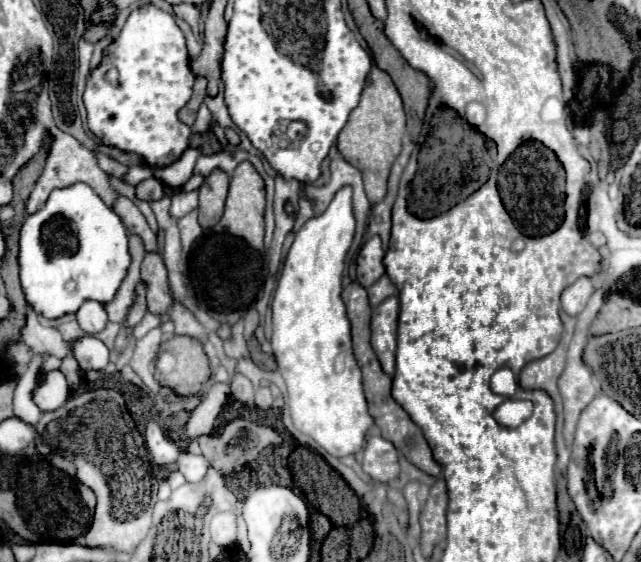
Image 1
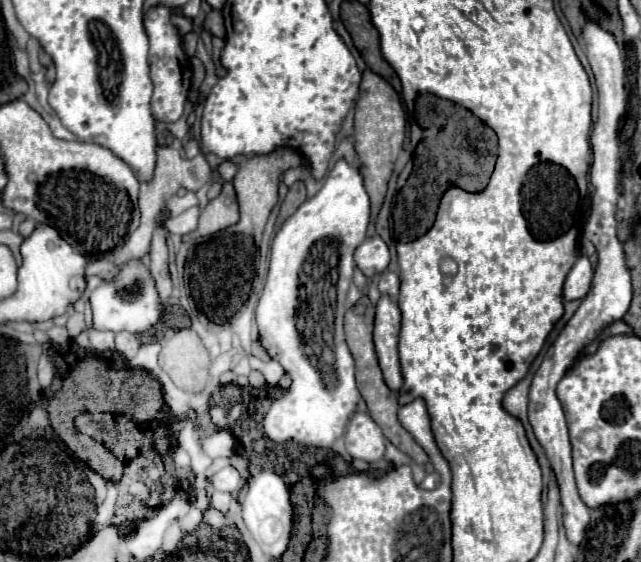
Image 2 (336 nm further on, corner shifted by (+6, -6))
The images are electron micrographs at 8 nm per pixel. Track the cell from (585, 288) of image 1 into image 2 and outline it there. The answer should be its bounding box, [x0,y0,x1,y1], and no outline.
[564,255,594,301]

